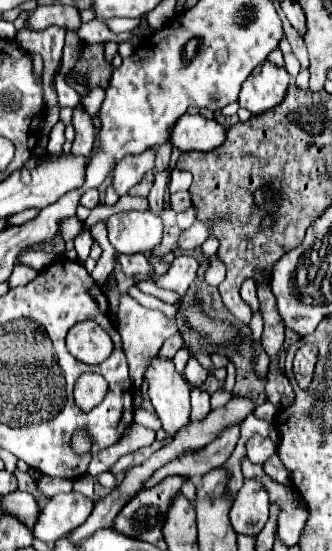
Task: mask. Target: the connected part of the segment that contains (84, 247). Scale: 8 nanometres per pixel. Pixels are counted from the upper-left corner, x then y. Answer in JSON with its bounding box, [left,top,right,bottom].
[74,230,93,261]

